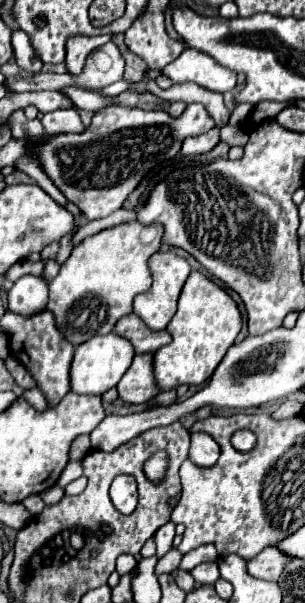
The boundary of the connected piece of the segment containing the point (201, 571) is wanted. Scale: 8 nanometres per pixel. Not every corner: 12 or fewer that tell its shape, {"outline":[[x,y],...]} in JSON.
{"outline":[[217,562],[190,571],[196,583],[213,585],[220,577]]}

